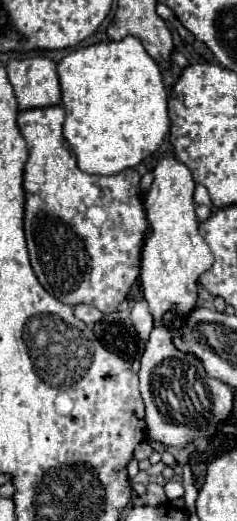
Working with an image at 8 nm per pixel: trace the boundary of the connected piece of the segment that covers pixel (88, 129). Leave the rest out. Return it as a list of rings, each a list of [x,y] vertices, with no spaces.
[[[127,36],[119,42],[101,42],[73,50],[57,64],[57,74],[63,94],[65,126],[63,136],[75,152],[79,170],[87,174],[119,174],[125,168],[137,166],[143,158],[153,154],[165,134],[169,132],[169,112],[167,112],[167,92],[163,86],[163,76],[155,60],[145,52],[143,44]]]

